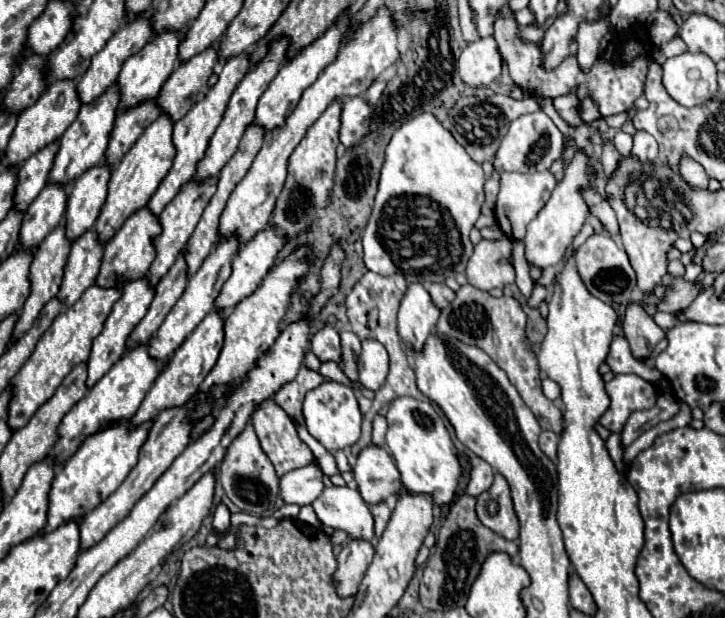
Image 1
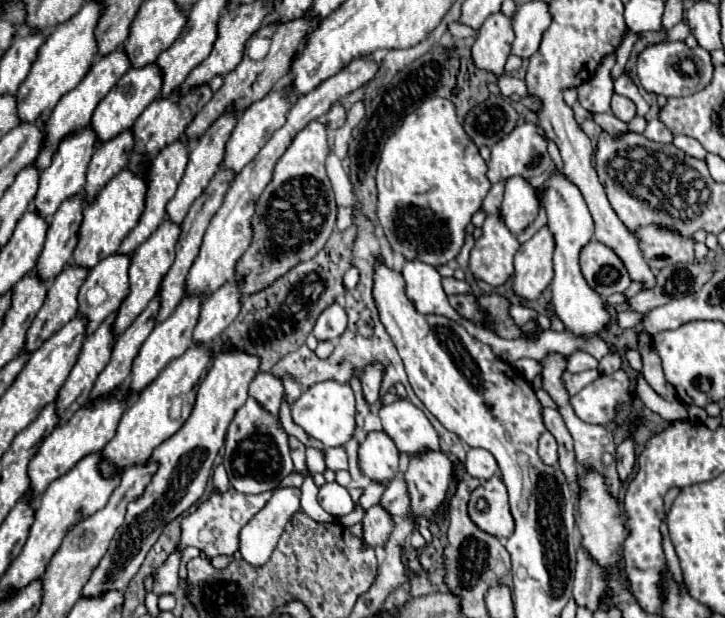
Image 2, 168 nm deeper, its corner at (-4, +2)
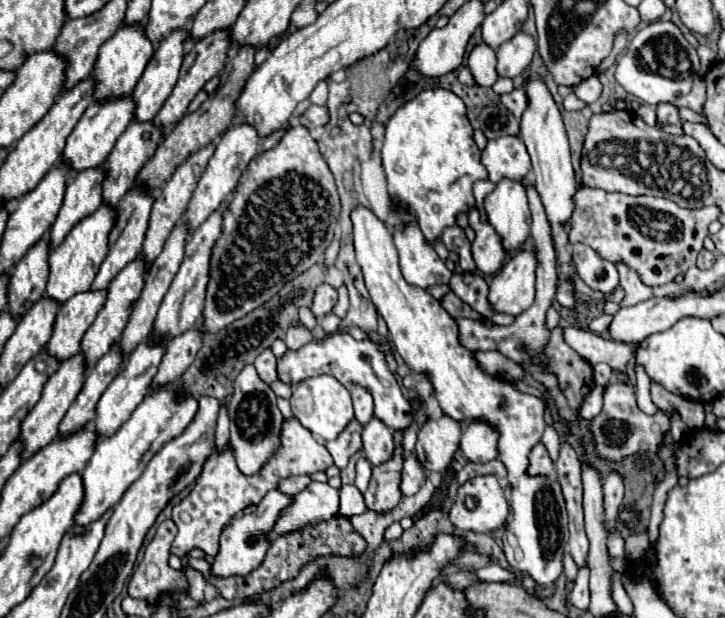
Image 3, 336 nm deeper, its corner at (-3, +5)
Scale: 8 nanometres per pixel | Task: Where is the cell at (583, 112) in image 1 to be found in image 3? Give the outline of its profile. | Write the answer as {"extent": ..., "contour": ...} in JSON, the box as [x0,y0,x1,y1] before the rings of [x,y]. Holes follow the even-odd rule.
{"extent":[573,75,603,103],"contour":[[[593,75],[593,77],[585,79],[583,83],[579,83],[573,91],[575,91],[575,95],[577,95],[579,99],[583,99],[585,103],[595,103],[595,101],[601,97],[603,85],[601,85],[599,77],[597,77],[597,75]]]}

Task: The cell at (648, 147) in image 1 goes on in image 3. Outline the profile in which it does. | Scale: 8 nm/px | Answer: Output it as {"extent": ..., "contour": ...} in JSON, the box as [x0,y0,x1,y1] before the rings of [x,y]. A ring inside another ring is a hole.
{"extent":[657,103,679,125],"contour":[[[659,103],[657,105],[657,123],[659,125],[673,125],[679,121],[677,107],[671,103]]]}

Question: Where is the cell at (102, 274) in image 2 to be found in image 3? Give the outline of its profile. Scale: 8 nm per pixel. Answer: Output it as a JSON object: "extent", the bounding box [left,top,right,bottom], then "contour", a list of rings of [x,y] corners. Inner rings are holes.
{"extent":[49,291,107,359],"contour":[[[83,291],[61,305],[53,335],[49,339],[49,353],[57,359],[69,359],[81,351],[85,331],[93,325],[97,313],[107,301],[107,291]]]}

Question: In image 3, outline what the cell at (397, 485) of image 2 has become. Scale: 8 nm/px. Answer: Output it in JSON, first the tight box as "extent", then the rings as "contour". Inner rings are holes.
{"extent":[401,455,425,497],"contour":[[[411,455],[409,459],[405,459],[403,463],[403,471],[401,471],[401,493],[405,497],[415,495],[419,491],[419,487],[425,483],[425,469],[417,463],[417,457]]]}

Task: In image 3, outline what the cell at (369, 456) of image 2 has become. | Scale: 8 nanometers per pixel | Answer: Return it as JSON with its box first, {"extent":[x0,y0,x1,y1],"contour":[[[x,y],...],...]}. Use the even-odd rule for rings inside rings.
{"extent":[363,417,395,465],"contour":[[[373,417],[363,427],[363,451],[371,465],[379,465],[391,459],[391,455],[395,453],[395,441],[391,429],[383,421]]]}

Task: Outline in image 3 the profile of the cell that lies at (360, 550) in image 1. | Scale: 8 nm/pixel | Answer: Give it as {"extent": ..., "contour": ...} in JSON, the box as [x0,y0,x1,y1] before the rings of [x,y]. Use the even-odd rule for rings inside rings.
{"extent":[363,431,401,513],"contour":[[[395,431],[395,455],[383,465],[373,467],[373,477],[369,481],[369,489],[363,493],[365,505],[369,511],[375,513],[389,513],[393,511],[401,501],[399,481],[401,481],[401,431]]]}

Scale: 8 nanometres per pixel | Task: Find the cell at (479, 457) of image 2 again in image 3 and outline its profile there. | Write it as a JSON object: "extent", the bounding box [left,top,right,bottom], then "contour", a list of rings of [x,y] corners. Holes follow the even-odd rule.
{"extent":[461,421,497,463],"contour":[[[471,421],[461,437],[461,451],[473,463],[489,463],[497,459],[497,431],[483,423]]]}

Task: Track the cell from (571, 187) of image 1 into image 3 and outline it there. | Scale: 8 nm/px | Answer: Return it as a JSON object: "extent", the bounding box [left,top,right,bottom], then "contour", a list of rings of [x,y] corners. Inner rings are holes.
{"extent":[489,251,535,315],"contour":[[[517,251],[509,263],[493,277],[489,287],[489,303],[499,313],[519,315],[531,307],[535,299],[535,251]]]}

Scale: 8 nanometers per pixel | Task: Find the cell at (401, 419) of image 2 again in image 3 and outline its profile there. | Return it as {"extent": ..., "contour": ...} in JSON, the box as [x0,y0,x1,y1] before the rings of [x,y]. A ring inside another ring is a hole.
{"extent":[277,335,413,431],"contour":[[[331,335],[323,343],[307,343],[299,351],[287,351],[283,359],[277,361],[277,375],[283,383],[295,385],[303,379],[317,375],[331,375],[339,383],[355,383],[367,387],[375,399],[375,417],[381,419],[393,431],[405,431],[413,421],[413,405],[403,397],[395,375],[387,369],[385,355],[371,341],[355,341],[351,335]]]}

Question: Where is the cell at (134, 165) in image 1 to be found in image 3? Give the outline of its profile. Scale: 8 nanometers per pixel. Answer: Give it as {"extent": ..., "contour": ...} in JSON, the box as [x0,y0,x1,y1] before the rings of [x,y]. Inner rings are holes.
{"extent":[47,203,117,303],"contour":[[[103,203],[95,213],[87,215],[87,219],[81,219],[69,233],[67,239],[55,251],[49,255],[49,283],[47,283],[47,295],[57,299],[59,303],[65,303],[69,297],[75,293],[87,291],[107,257],[107,243],[109,243],[109,233],[111,227],[115,227],[117,221],[117,209],[111,207],[109,203]]]}

